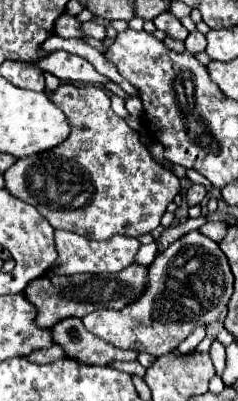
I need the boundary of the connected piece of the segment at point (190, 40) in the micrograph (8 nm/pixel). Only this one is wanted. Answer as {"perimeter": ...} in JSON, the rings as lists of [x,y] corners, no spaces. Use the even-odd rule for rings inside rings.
{"perimeter":[[[199,31],[189,33],[189,37],[185,39],[185,49],[187,49],[189,53],[193,53],[193,55],[197,55],[199,51],[205,51],[205,45],[207,45],[207,39],[205,39],[205,35],[199,33]]]}

